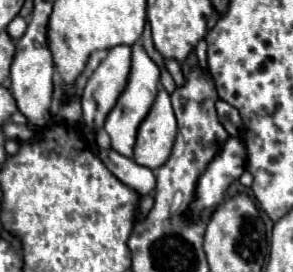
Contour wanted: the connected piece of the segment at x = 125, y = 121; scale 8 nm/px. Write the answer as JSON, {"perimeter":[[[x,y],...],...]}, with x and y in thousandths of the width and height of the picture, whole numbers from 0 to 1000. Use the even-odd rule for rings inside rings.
{"perimeter":[[[454,162],[447,184],[454,184],[454,206],[447,206],[447,272],[440,272],[433,316],[413,338],[413,353],[399,360],[399,382],[365,419],[365,441],[358,441],[358,478],[379,500],[386,551],[399,551],[399,559],[413,559],[420,574],[440,574],[440,581],[454,574],[454,529],[461,529],[468,463],[502,426],[502,412],[509,412],[509,397],[515,397],[515,382],[522,382],[522,368],[536,353],[536,309],[543,309],[543,250],[502,206],[495,176],[481,162]]]}

